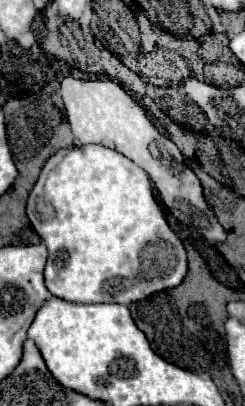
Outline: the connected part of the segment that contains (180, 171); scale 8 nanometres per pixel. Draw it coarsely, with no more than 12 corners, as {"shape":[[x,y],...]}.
{"shape":[[66,77],[74,145],[142,167],[210,243],[226,231],[180,149],[112,79]]}

